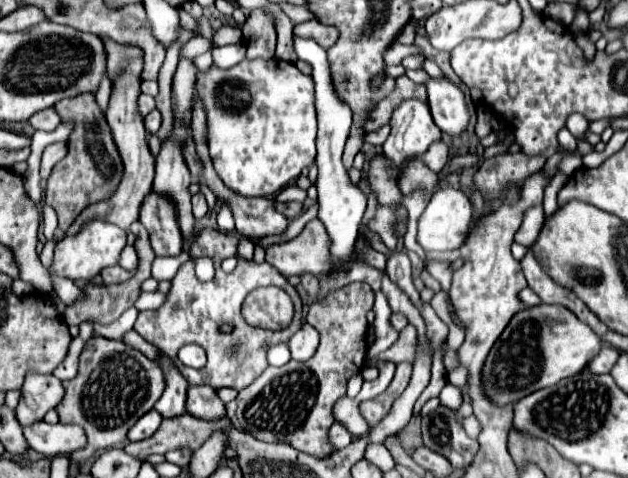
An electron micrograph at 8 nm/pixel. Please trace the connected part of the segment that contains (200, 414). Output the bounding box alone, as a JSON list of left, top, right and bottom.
[187,385,225,421]

